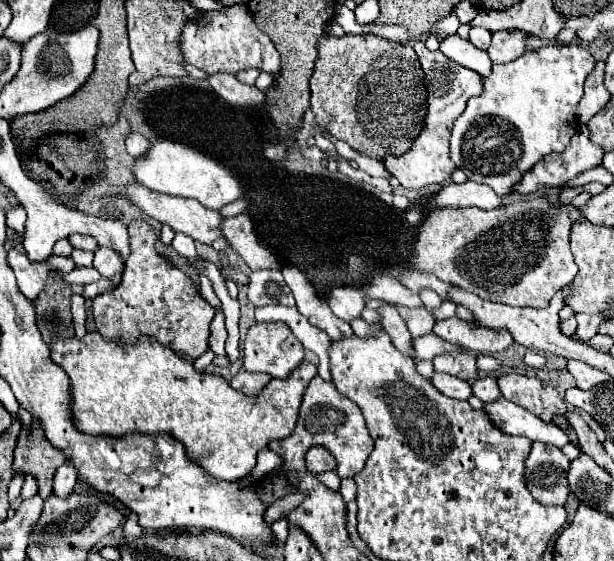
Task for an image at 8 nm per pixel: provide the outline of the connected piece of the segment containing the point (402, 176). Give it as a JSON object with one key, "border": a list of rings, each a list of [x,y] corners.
{"border":[[[416,41],[412,49],[418,55],[418,63],[422,67],[424,79],[426,79],[426,119],[422,125],[422,131],[416,135],[410,151],[404,155],[392,155],[384,159],[384,165],[388,173],[400,181],[404,189],[424,189],[430,185],[438,185],[450,179],[456,165],[450,161],[448,155],[448,139],[450,139],[450,127],[454,119],[464,111],[466,103],[474,95],[482,95],[482,77],[442,55],[440,51],[428,51],[424,43]]]}

